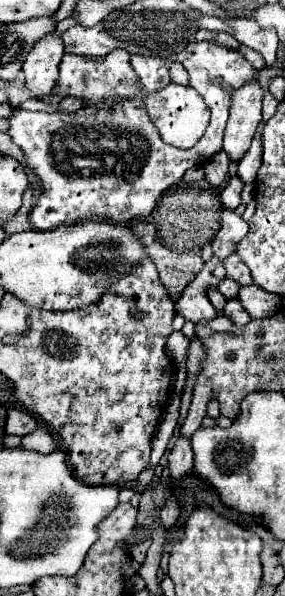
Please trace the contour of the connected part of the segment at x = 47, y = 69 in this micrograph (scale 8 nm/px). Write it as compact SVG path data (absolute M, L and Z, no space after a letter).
M51 34L51 38L45 38L31 50L23 64L25 72L25 86L35 100L43 100L53 96L57 78L59 78L59 62L63 58L63 42L57 34Z

